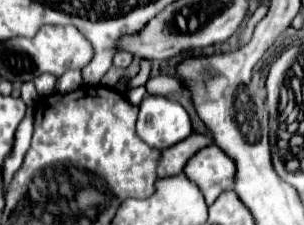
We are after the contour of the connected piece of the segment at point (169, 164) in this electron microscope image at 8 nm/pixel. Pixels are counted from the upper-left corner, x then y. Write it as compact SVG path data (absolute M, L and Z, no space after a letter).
M191 135L189 139L163 149L161 157L159 157L159 165L157 165L157 177L171 177L171 175L179 175L185 167L185 163L189 161L189 157L193 153L197 153L201 147L209 145L211 139L207 135Z

